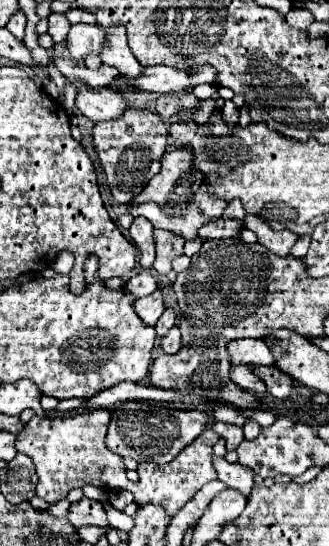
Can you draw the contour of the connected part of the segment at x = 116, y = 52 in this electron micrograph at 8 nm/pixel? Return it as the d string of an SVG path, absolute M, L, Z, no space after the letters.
M112 25L112 27L104 29L104 33L106 33L104 47L100 51L102 63L120 69L124 77L132 79L132 75L138 75L142 71L142 65L136 61L136 57L132 55L132 51L126 43L124 27L122 25Z

